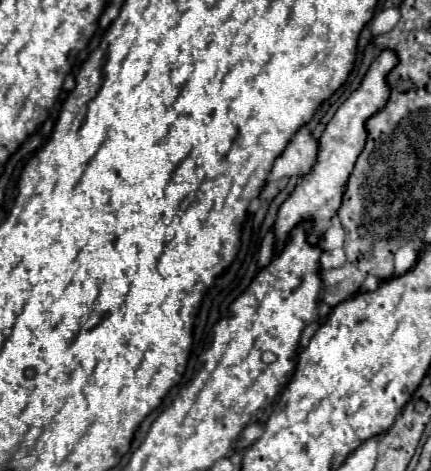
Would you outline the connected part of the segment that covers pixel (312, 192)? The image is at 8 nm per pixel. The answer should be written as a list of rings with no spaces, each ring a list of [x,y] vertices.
[[[383,50],[377,60],[371,64],[365,80],[361,82],[361,86],[339,106],[339,110],[335,112],[335,116],[331,118],[331,122],[325,126],[325,132],[319,140],[319,154],[317,160],[313,164],[313,168],[309,170],[309,174],[297,184],[297,188],[293,190],[293,194],[283,202],[283,206],[279,208],[279,216],[275,222],[275,234],[277,234],[277,250],[283,248],[283,244],[289,238],[289,232],[293,226],[297,226],[301,220],[313,220],[315,226],[309,232],[309,242],[317,244],[317,238],[321,234],[325,234],[325,230],[331,224],[331,218],[337,214],[339,206],[341,206],[341,194],[345,190],[347,178],[353,170],[353,164],[357,160],[357,156],[361,154],[363,146],[365,146],[365,120],[369,116],[373,116],[377,110],[381,110],[389,98],[389,88],[385,84],[385,76],[387,72],[397,64],[397,58],[391,50]]]

